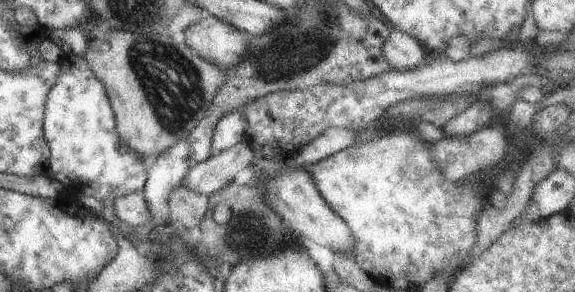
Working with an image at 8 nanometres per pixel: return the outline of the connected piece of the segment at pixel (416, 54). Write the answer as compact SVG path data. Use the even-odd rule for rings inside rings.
M398 30L389 31L380 47L382 59L394 69L416 67L424 59L425 52L426 49L418 41Z

